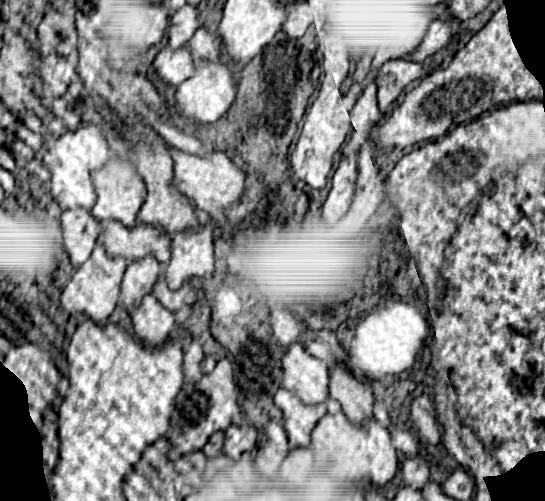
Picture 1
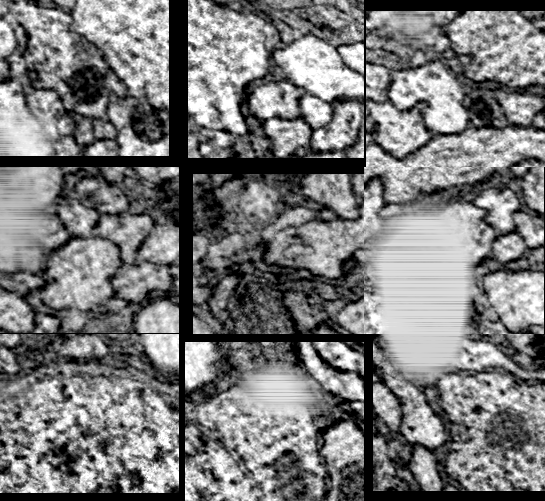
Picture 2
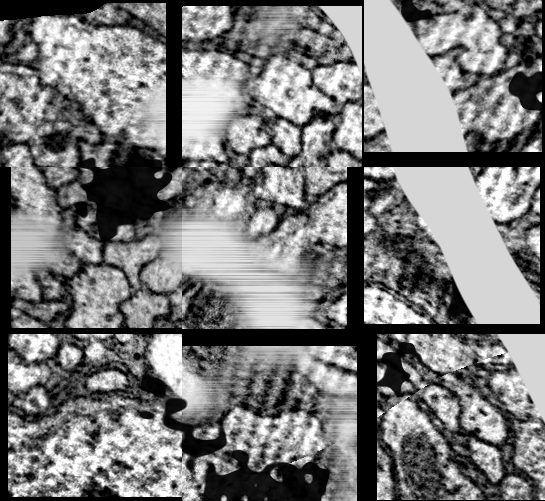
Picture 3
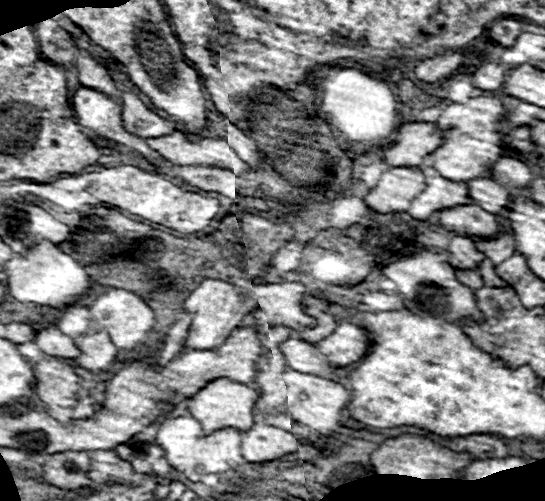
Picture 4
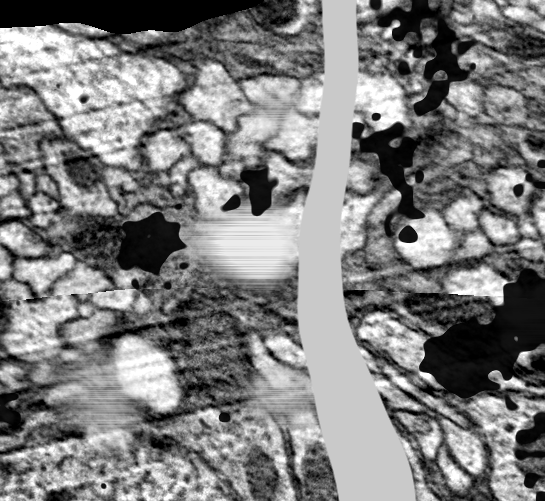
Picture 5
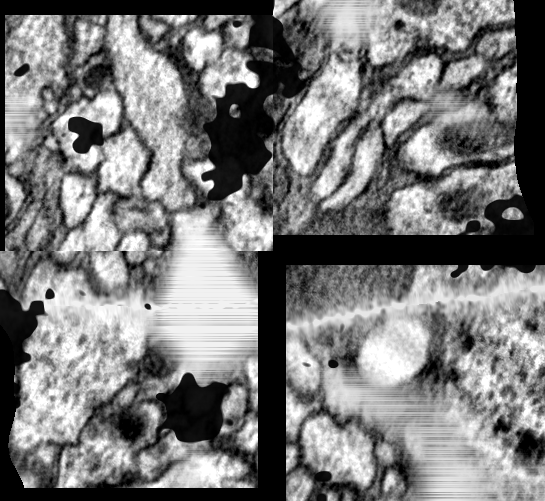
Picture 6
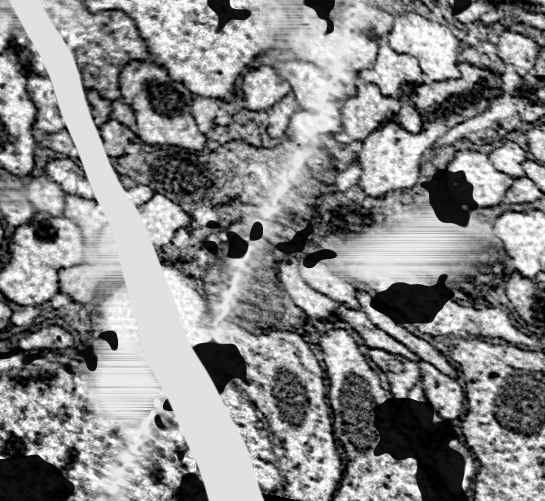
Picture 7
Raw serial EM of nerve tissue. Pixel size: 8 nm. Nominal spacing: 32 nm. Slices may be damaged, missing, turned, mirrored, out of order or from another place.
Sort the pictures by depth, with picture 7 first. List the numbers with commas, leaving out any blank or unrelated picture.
7, 5, 1, 4, 3, 6, 2

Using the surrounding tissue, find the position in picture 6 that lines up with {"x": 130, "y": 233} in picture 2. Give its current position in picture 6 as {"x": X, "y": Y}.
{"x": 293, "y": 403}

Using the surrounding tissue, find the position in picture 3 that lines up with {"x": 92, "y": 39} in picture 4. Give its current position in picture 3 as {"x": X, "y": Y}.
{"x": 480, "y": 489}

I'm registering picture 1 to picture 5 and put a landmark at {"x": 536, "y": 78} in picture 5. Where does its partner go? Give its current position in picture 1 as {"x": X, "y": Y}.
{"x": 21, "y": 5}

